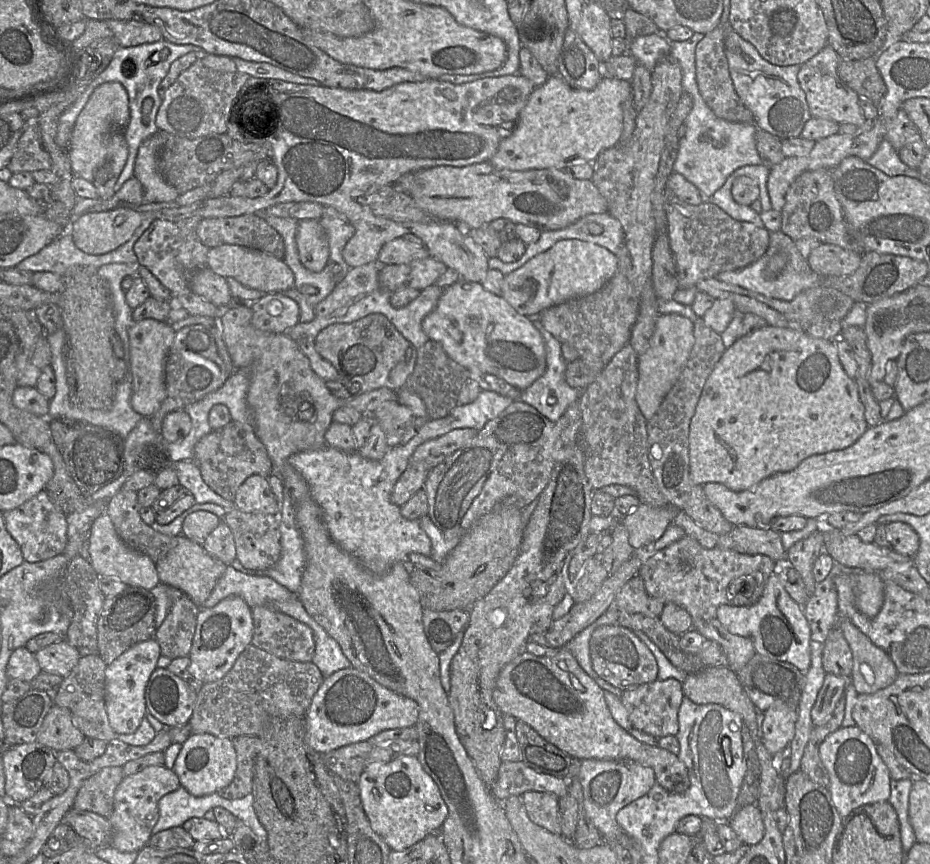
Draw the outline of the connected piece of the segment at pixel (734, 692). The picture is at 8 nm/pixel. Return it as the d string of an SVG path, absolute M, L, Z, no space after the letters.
M716 666L716 667L704 667L702 670L688 674L686 680L682 682L682 688L684 696L688 697L691 701L696 704L719 704L733 712L738 713L741 717L743 722L748 726L749 732L755 742L757 747L757 743L762 742L762 723L760 724L760 729L758 729L758 721L757 721L757 709L754 706L751 699L745 693L737 674L728 666Z

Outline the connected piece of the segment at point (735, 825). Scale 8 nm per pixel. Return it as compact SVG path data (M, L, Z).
M756 804L738 809L728 822L743 844L754 846L764 837L765 828Z

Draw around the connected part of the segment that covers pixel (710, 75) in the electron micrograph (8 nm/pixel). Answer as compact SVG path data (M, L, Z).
M719 24L714 30L706 33L697 44L696 78L701 96L718 118L734 123L754 124L753 113L742 103L734 89L725 53L725 27L723 24Z

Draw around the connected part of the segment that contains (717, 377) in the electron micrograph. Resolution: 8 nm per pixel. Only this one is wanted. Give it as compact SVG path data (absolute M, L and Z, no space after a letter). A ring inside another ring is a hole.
M768 325L747 336L739 337L729 348L726 348L705 382L691 419L689 430L691 481L696 485L719 483L734 492L746 491L772 475L794 470L803 460L812 455L843 450L853 445L869 426L865 420L864 406L859 399L856 381L844 371L835 344L835 341L813 338L806 332Z

